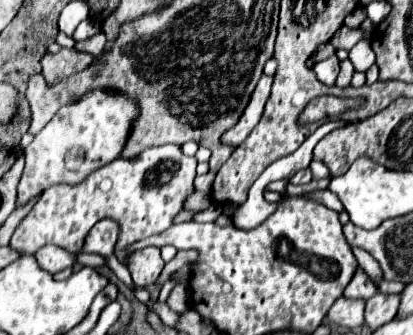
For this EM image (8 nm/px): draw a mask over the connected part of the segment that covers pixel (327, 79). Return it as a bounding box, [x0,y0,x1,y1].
[314,56,340,86]

